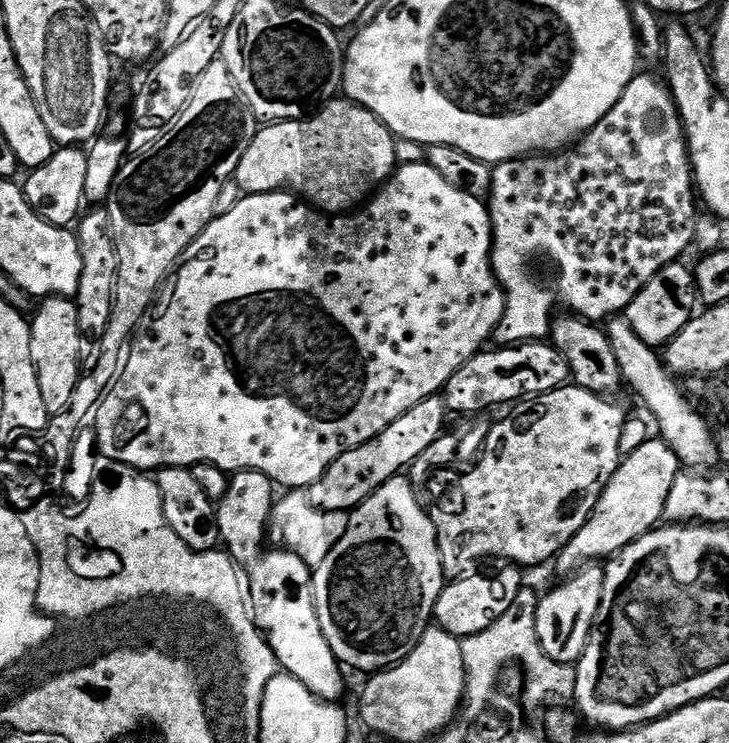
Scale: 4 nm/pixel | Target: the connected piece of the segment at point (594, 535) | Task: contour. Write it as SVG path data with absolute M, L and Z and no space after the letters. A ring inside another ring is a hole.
M659 438L647 440L634 450L634 454L623 457L582 530L578 530L578 534L574 534L560 555L555 557L554 565L558 571L564 572L560 574L571 574L589 562L607 561L630 546L630 542L657 527L664 520L670 486L674 486L674 478L678 478L681 470L678 454L674 454L668 443Z

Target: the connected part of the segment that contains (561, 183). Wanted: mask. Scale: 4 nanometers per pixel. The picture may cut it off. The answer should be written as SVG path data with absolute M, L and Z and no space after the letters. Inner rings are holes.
M637 74L626 86L622 98L612 107L593 128L585 132L571 146L551 154L533 154L518 160L507 160L492 168L492 190L486 207L492 214L492 269L496 272L496 281L504 289L504 313L502 322L496 327L495 343L500 346L515 346L525 342L540 342L549 335L555 304L565 304L565 309L575 315L593 322L604 322L623 313L634 302L634 298L667 264L677 263L680 256L689 247L693 247L694 226L698 215L698 196L694 191L692 160L688 157L688 141L684 138L684 126L680 121L680 112L676 101L663 79ZM547 264L556 264L556 276L548 276Z

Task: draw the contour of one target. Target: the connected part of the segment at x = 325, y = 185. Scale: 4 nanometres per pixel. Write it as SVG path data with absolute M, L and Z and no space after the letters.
M333 98L303 120L265 123L242 154L234 179L244 194L287 190L322 212L344 214L363 205L396 171L396 141L392 131L370 110L347 98Z

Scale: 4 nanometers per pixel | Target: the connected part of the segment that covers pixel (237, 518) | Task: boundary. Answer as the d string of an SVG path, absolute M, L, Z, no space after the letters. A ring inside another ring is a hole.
M237 472L229 479L225 496L215 505L215 523L220 532L223 547L237 565L252 564L246 568L246 592L250 597L250 611L256 622L256 627L268 638L268 645L274 650L277 665L285 673L293 676L306 686L320 700L339 701L344 692L345 669L337 660L334 650L330 650L330 642L326 642L326 634L322 634L322 626L318 622L316 603L312 597L313 569L298 554L291 550L280 552L260 551L264 548L264 531L267 533L272 519L272 505L274 503L274 485L266 474L261 472Z

